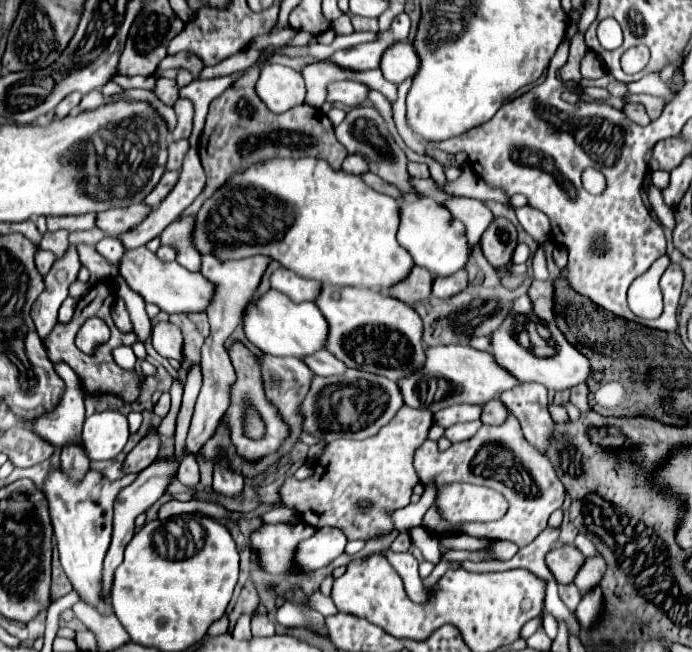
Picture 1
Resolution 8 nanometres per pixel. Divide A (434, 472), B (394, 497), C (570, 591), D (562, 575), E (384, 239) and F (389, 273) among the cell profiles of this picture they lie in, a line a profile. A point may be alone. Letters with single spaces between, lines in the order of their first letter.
A
B
C
D
E F

